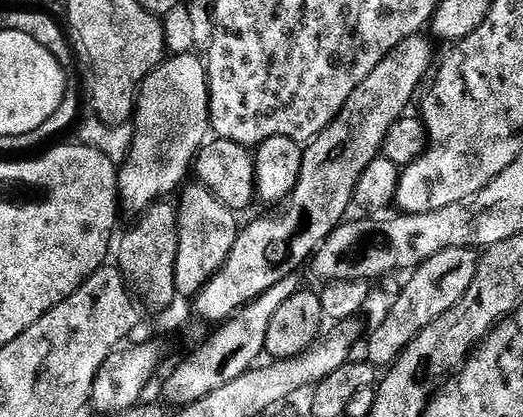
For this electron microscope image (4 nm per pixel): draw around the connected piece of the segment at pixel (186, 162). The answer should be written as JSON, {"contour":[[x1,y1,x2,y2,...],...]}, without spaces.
{"contour":[[186,50,163,60,147,74,138,90,136,111,132,117,135,138,131,143,129,156,118,173,118,195,125,211,127,208,134,214,141,214,154,203,169,197,169,192,177,193,187,183,186,175,191,175,195,167,195,157,207,143,208,133,211,131,209,78,203,57,193,56,194,54,193,51]]}

